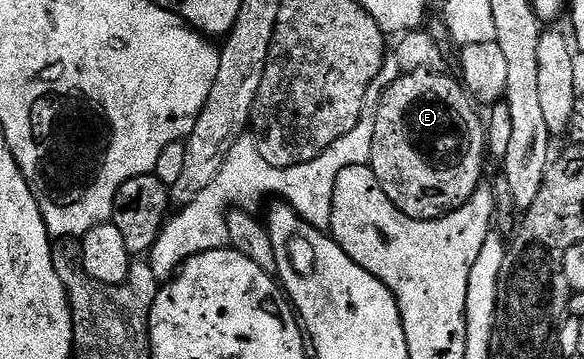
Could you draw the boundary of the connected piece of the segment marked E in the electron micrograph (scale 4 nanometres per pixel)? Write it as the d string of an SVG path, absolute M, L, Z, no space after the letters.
M418 70L417 72L405 72L397 75L396 80L383 89L380 96L380 105L374 108L376 117L374 118L374 146L372 147L372 158L370 167L372 173L378 178L382 190L394 202L394 206L402 214L406 214L415 220L439 220L441 216L447 216L450 212L457 212L463 204L475 194L477 188L481 187L484 176L484 160L486 161L486 124L475 112L474 101L468 95L463 83L452 76L448 76L447 71L427 72Z

